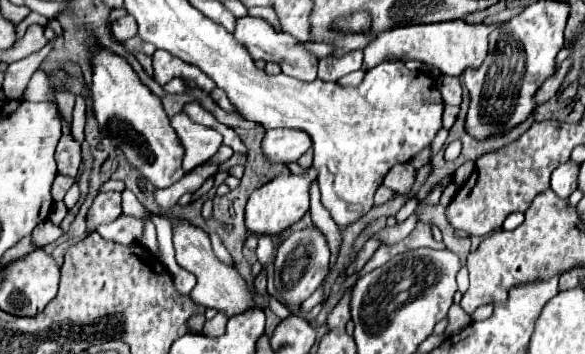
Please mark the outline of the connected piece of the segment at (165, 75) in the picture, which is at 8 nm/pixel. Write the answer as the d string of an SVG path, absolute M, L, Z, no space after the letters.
M157 49L155 55L153 55L153 71L155 71L155 79L157 79L159 85L165 85L171 79L181 77L181 79L195 81L207 93L215 87L215 83L201 69L171 56L169 52L163 51L163 49Z

